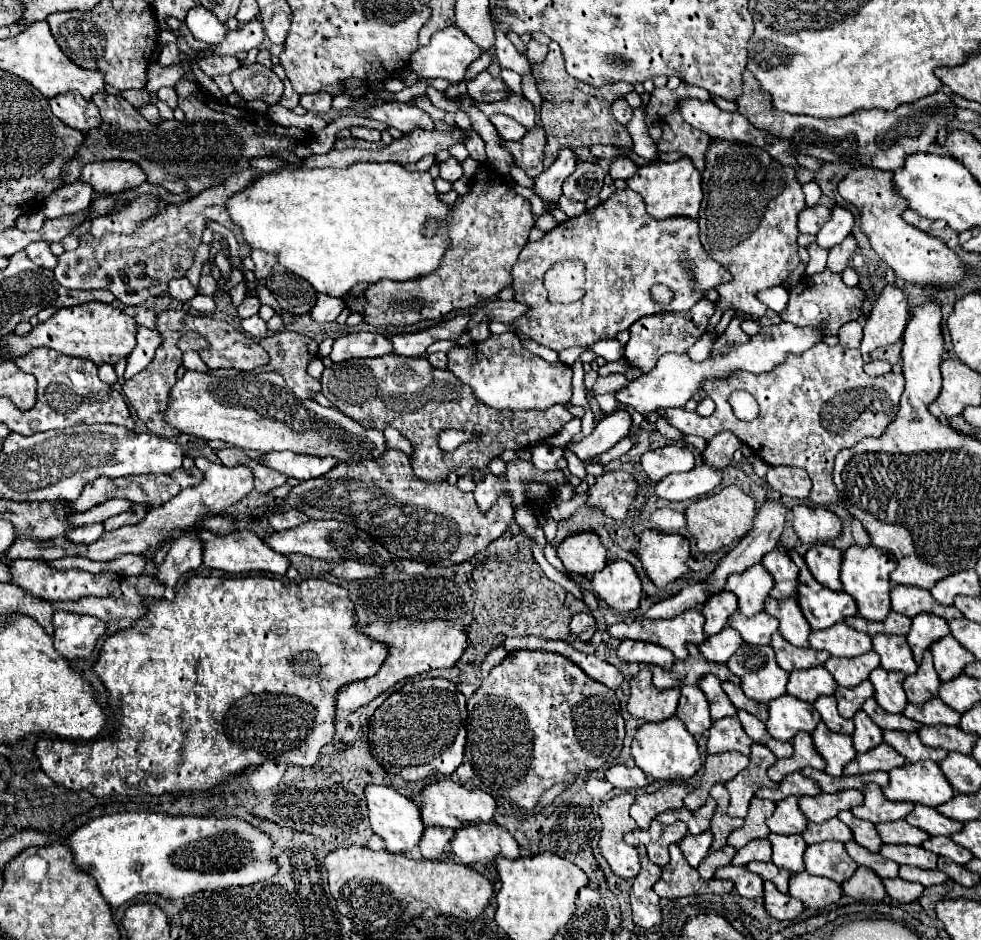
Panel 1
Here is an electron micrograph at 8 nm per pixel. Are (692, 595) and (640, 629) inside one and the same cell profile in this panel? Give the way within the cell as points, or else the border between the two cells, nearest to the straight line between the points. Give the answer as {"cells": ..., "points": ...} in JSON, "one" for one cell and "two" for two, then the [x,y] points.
{"cells":"two","points":[[645,617],[654,619],[674,618],[677,617],[679,614],[685,612],[685,610],[699,608]]}

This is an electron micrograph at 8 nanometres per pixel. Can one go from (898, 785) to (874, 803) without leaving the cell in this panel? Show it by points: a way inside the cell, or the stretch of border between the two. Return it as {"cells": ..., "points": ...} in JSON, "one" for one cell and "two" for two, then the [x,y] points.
{"cells":"two","points":[[882,787],[882,791],[885,798],[888,798],[889,800],[895,802],[909,801],[914,802],[915,804]]}

